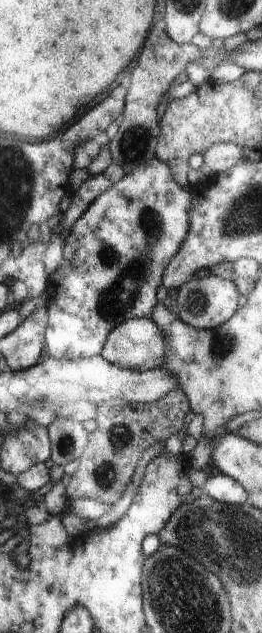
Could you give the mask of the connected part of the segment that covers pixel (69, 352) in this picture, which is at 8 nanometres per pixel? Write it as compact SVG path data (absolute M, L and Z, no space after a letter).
M155 158L149 160L147 163L136 167L128 174L124 174L122 179L117 183L102 191L90 206L74 221L74 224L67 232L67 236L63 239L62 260L60 266L46 279L44 294L45 294L45 313L46 313L46 328L43 332L43 356L57 359L72 360L77 358L88 358L91 356L98 356L102 347L104 346L106 337L110 331L114 330L120 323L133 318L149 317L152 309L157 303L156 292L158 286L161 284L161 276L164 272L168 261L174 256L174 253L180 248L184 237L188 230L188 209L190 208L190 201L193 188L179 187L170 176L168 167L157 161Z

